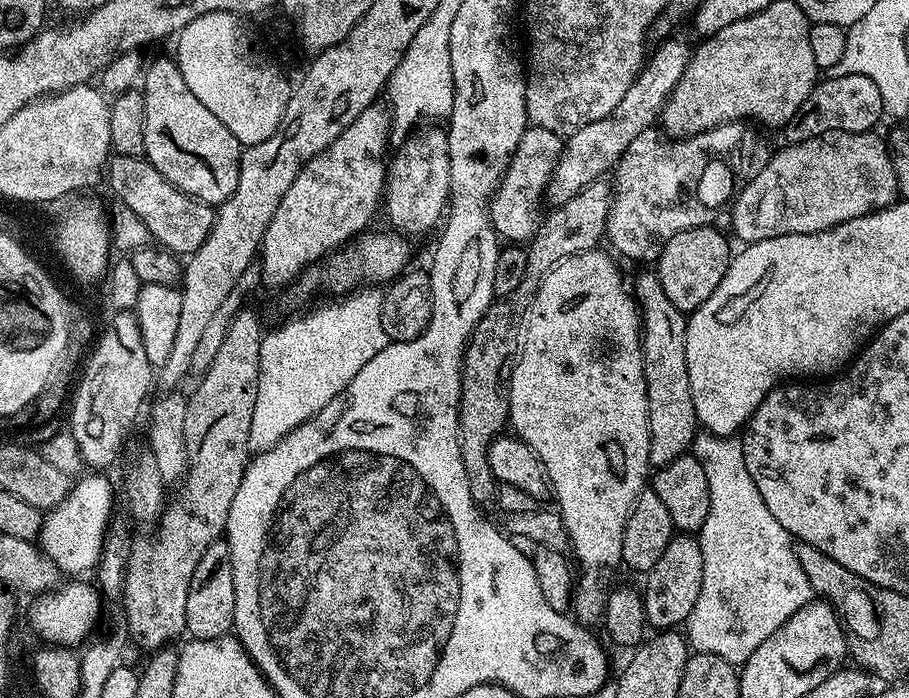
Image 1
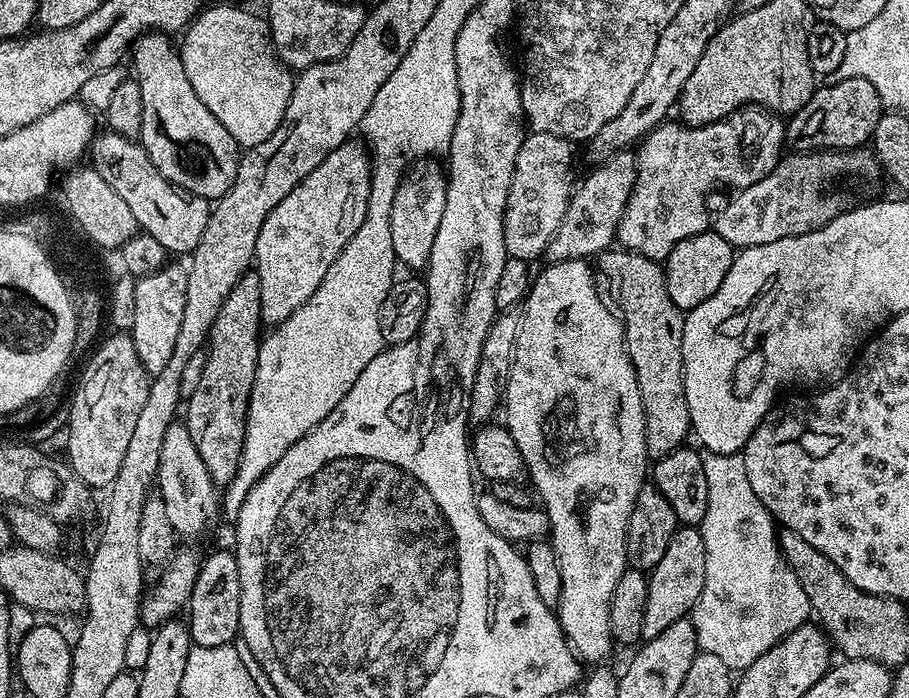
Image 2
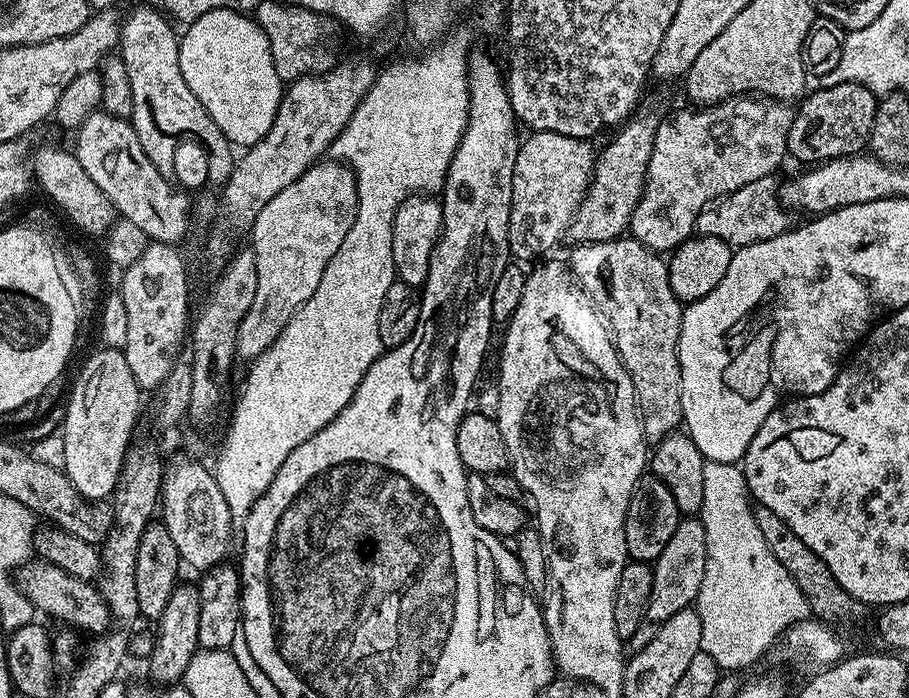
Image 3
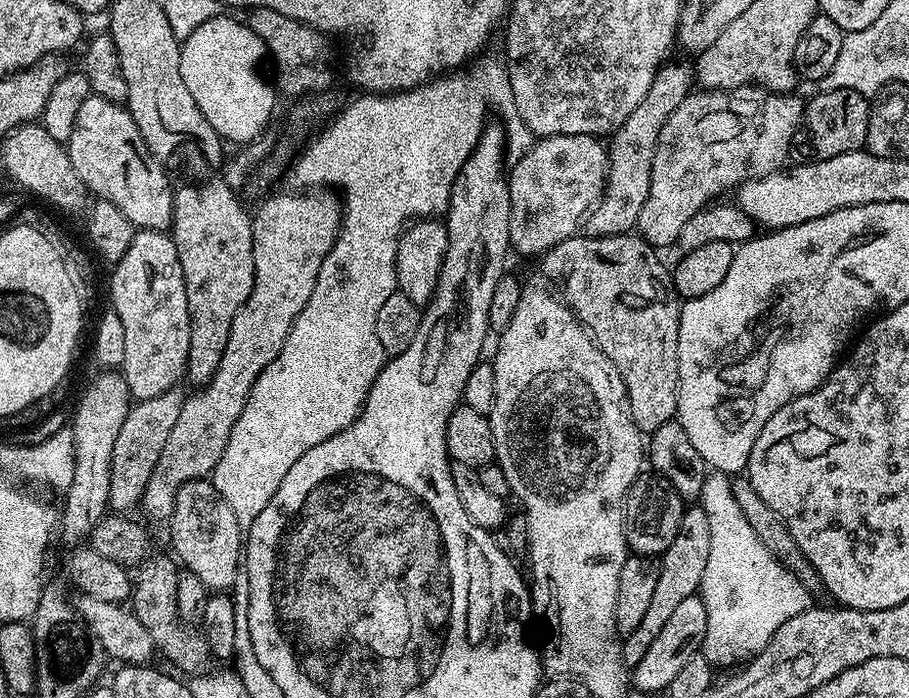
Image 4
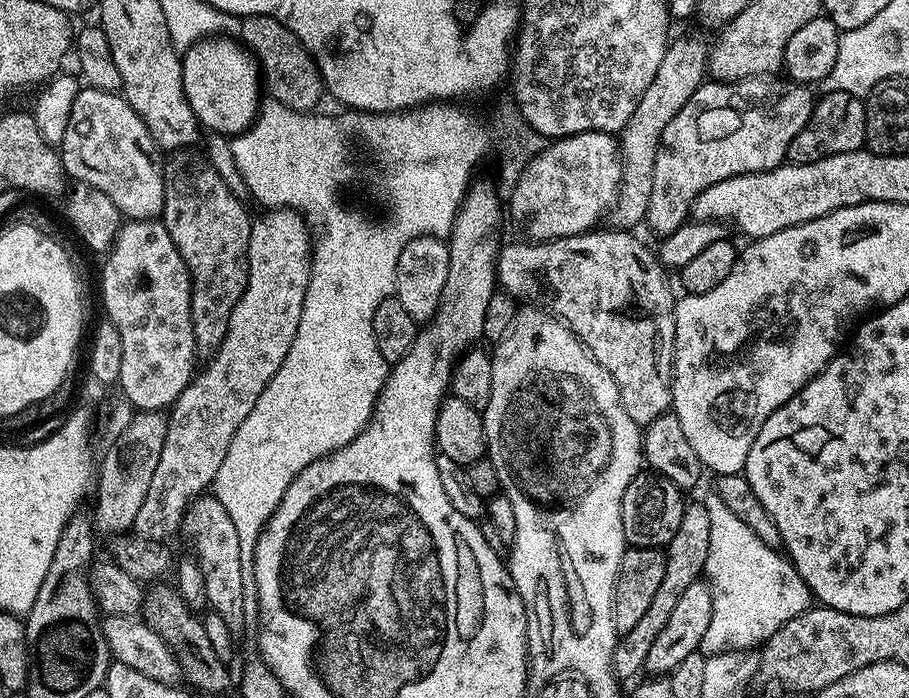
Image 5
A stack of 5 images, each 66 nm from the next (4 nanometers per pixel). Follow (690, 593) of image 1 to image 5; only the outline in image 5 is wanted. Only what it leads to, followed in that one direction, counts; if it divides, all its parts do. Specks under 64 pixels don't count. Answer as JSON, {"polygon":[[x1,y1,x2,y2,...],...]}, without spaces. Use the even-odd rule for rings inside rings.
{"polygon":[[703,502,685,503,682,523,678,525,678,534,666,546,666,578,662,578,662,586,658,586,658,594,654,594,654,602,646,609,639,622,629,632,623,633,617,639,612,655,612,673,617,681,625,682,631,676,641,675,646,656,650,654,650,648,654,646,654,640,666,627,678,598,686,591,690,582,701,579,702,573,708,566,708,555,710,554,710,514]]}

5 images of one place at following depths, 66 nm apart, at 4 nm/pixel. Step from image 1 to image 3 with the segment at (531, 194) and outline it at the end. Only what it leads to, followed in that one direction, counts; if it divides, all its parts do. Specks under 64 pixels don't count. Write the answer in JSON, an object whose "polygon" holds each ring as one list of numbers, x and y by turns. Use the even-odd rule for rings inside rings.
{"polygon":[[532,132,529,137,518,150,508,223,508,251,520,262,547,257,547,252,560,239,565,239,570,222,592,181,597,157,585,138,553,132]]}

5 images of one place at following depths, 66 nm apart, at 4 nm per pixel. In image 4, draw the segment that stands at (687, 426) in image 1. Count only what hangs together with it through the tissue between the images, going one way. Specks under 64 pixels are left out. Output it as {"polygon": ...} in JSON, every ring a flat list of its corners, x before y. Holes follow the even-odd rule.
{"polygon":[[577,234,558,242,549,252,543,253,544,268,557,280,558,283,564,284,564,296,562,300,567,307,571,308,573,316,583,324,592,341,606,354,606,358,618,370,618,374,624,383,624,394,626,397,626,407,628,415,636,423,636,429,641,434,651,434,658,430,667,420,673,419,676,414,676,387,678,386,678,326,680,325,680,305,676,289,672,286,672,277,665,261,658,255,657,249,653,248,647,240,636,234,625,234,622,236,589,236,587,234]]}

